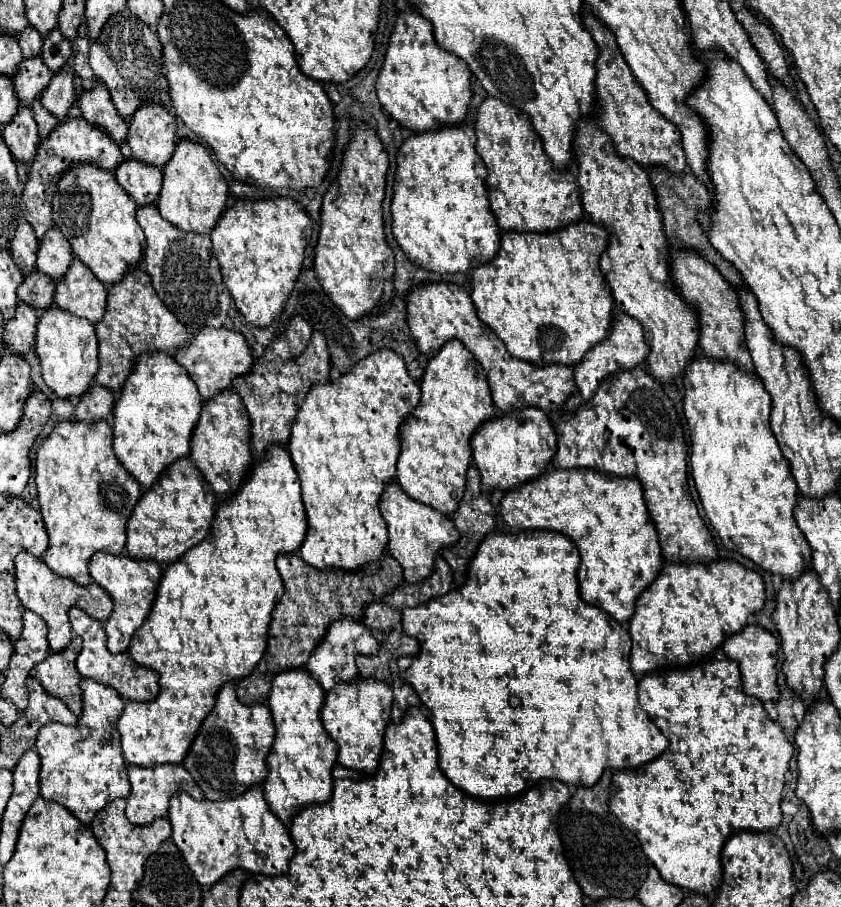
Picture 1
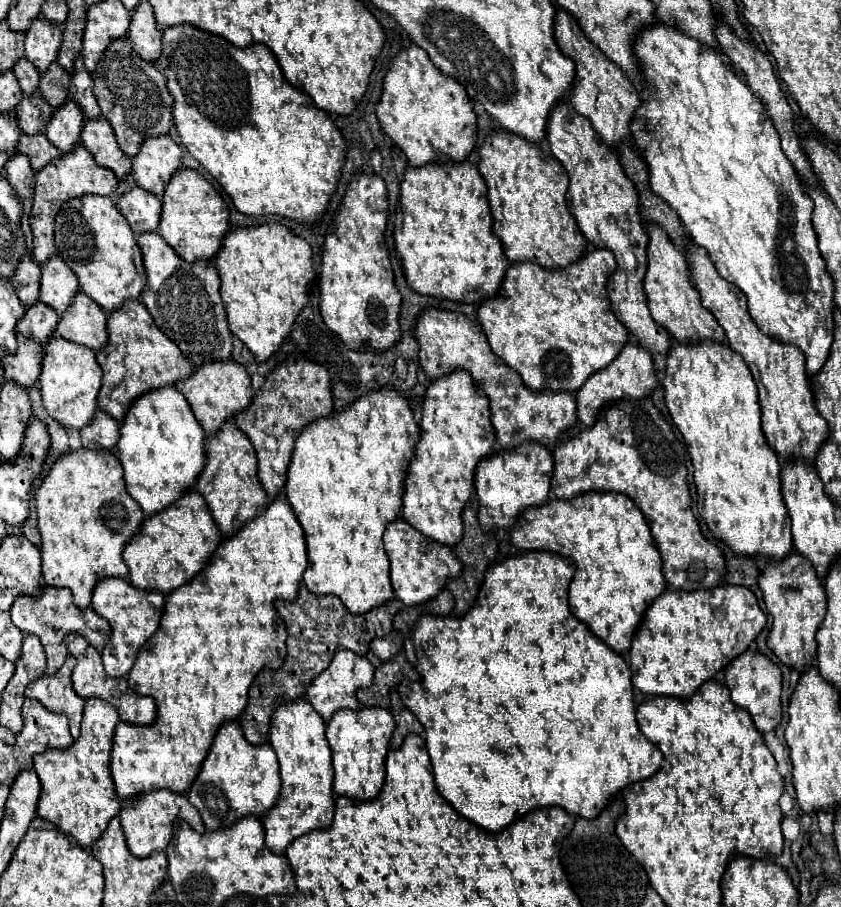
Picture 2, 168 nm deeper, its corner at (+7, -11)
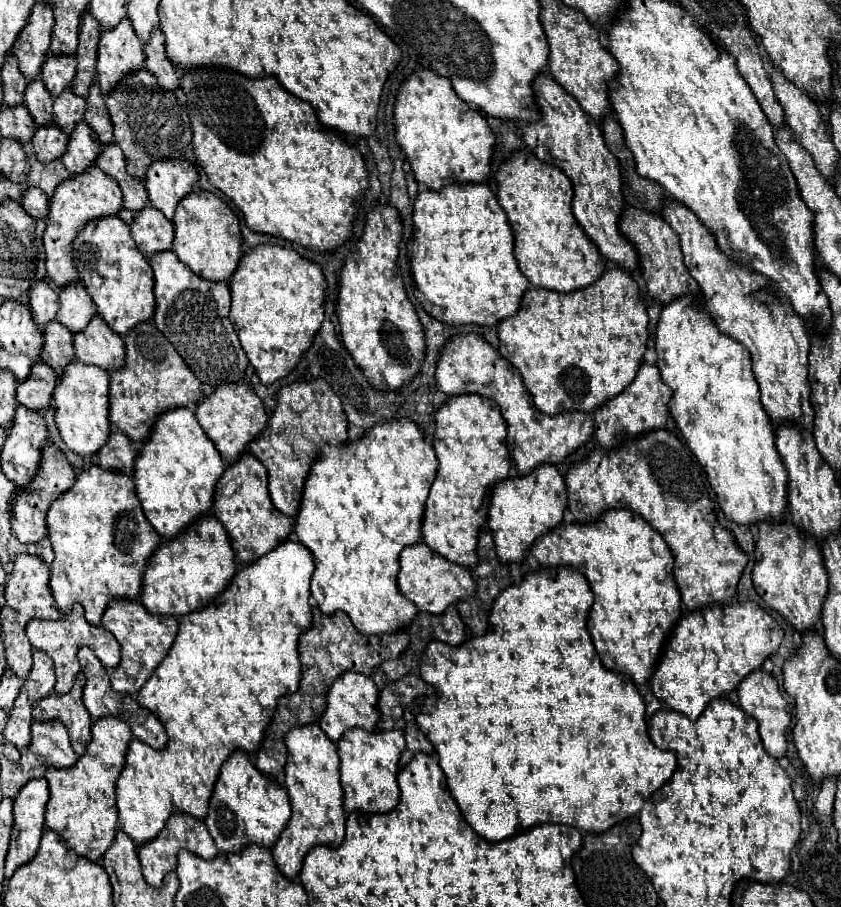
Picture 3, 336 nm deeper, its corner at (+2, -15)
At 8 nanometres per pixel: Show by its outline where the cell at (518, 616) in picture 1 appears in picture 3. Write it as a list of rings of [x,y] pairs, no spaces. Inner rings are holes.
[[[544,568],[524,576],[520,586],[510,586],[496,598],[490,614],[490,632],[486,632],[484,636],[468,638],[462,646],[448,646],[434,640],[424,652],[420,676],[426,684],[436,688],[436,696],[417,700],[417,705],[413,708],[415,721],[432,742],[438,754],[438,762],[446,774],[448,788],[454,800],[458,802],[464,818],[484,840],[502,842],[506,838],[514,838],[518,830],[526,830],[532,828],[534,824],[550,824],[550,822],[568,824],[584,832],[610,830],[614,824],[618,824],[618,820],[638,814],[644,802],[662,784],[666,784],[676,770],[674,752],[668,754],[658,750],[648,736],[648,726],[644,720],[644,700],[638,694],[634,682],[602,666],[586,626],[592,604],[594,604],[594,592],[590,590],[586,578],[580,572],[576,572],[574,568]]]

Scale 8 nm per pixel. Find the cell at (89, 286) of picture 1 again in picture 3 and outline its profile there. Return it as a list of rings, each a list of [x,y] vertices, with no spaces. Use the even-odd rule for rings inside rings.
[[[94,316],[86,330],[74,336],[74,348],[82,364],[92,364],[106,372],[122,368],[126,360],[124,338],[112,332],[100,316]]]

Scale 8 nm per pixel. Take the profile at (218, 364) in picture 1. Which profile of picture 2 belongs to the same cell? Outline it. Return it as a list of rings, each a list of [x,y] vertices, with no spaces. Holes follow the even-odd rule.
[[[227,360],[227,362],[211,362],[211,364],[201,364],[193,370],[193,374],[185,380],[179,380],[175,388],[187,398],[191,404],[191,410],[195,418],[201,422],[207,434],[219,430],[219,426],[233,418],[237,412],[245,410],[253,398],[253,388],[251,388],[251,378],[245,370],[243,364]]]

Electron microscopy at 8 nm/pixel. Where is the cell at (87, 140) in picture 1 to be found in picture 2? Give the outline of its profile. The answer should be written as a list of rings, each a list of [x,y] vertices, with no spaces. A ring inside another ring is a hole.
[[[77,142],[71,152],[61,154],[51,164],[41,168],[35,174],[35,194],[33,194],[33,208],[31,208],[31,220],[29,220],[31,232],[33,232],[33,260],[41,266],[47,258],[57,254],[53,244],[53,222],[63,202],[83,194],[109,196],[117,190],[117,184],[119,180],[115,172],[109,172],[109,168],[101,168],[93,160],[93,154],[89,154],[89,150],[81,142]]]

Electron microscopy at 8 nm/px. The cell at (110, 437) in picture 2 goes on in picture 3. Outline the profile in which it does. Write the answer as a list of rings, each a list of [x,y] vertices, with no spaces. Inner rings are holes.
[[[112,432],[110,442],[98,452],[96,464],[104,470],[112,470],[116,474],[134,474],[134,460],[138,456],[140,448],[134,448],[134,442],[122,434],[122,432]]]

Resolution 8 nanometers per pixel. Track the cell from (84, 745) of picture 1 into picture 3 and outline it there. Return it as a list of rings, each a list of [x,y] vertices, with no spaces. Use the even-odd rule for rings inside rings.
[[[114,716],[100,718],[92,726],[92,742],[86,754],[70,768],[48,768],[46,780],[50,786],[50,800],[46,804],[46,824],[58,832],[68,846],[90,862],[98,862],[110,848],[118,832],[116,812],[116,780],[126,764],[128,744],[132,742],[130,726]]]

